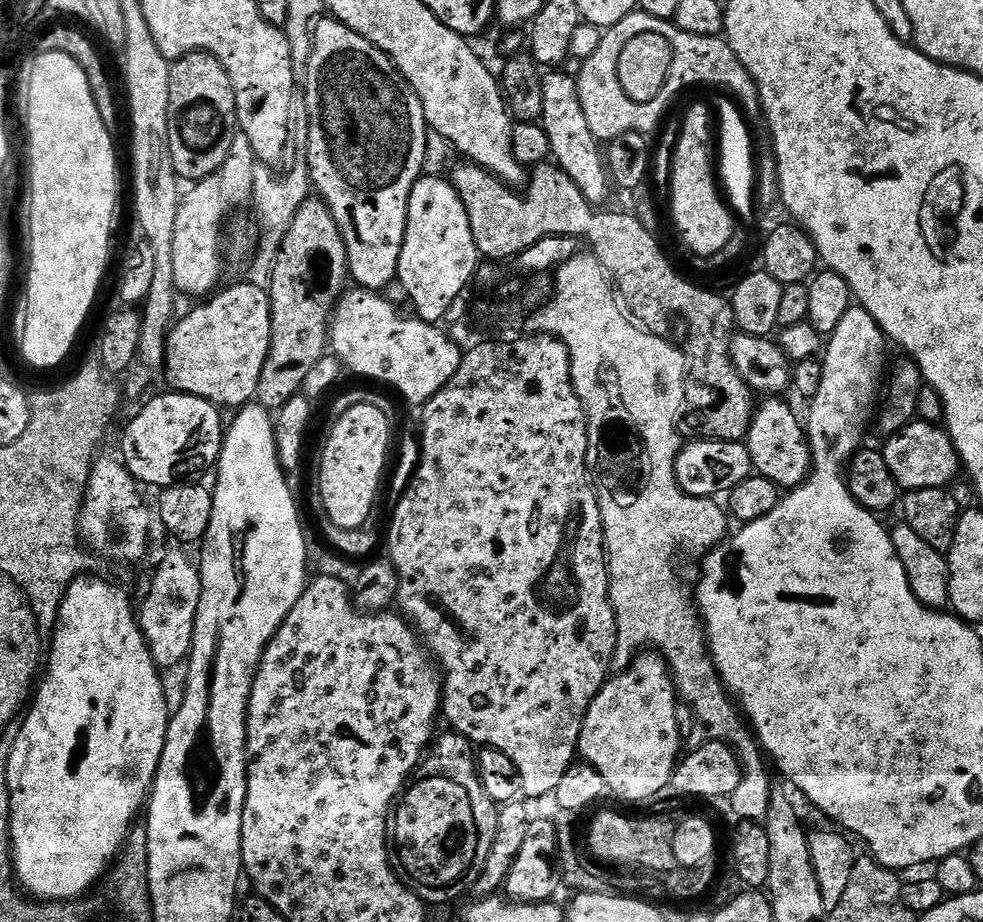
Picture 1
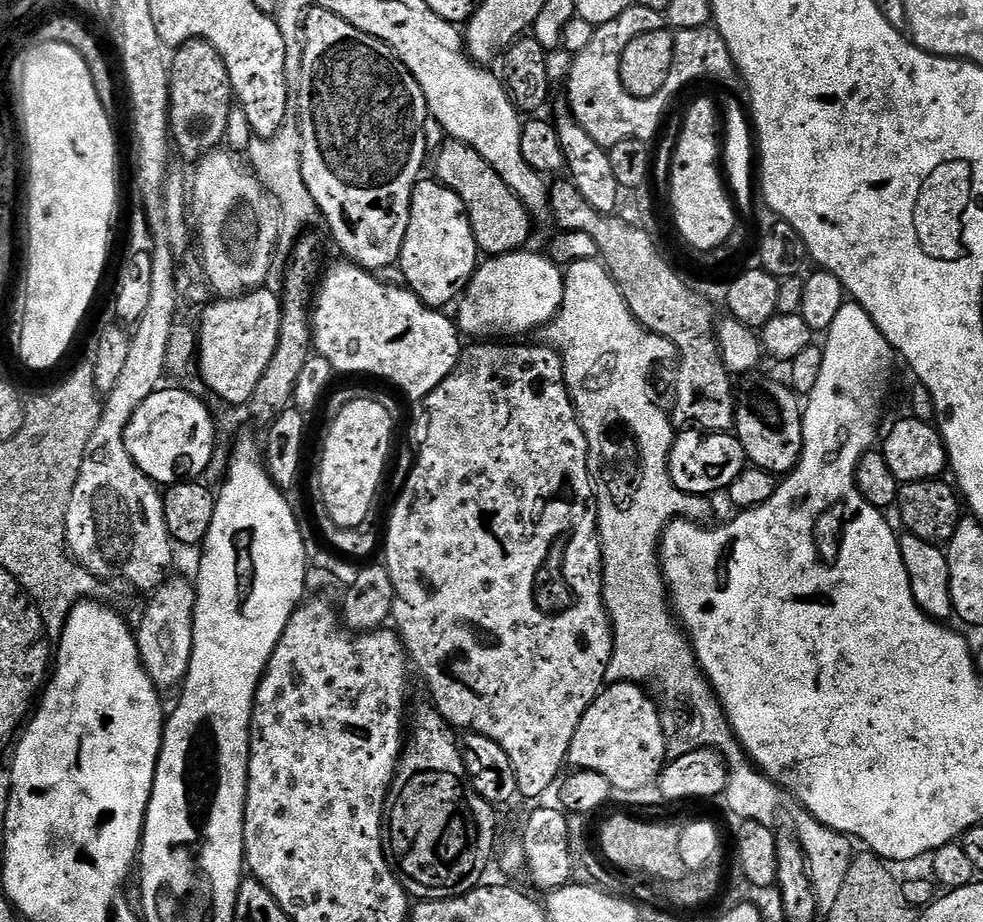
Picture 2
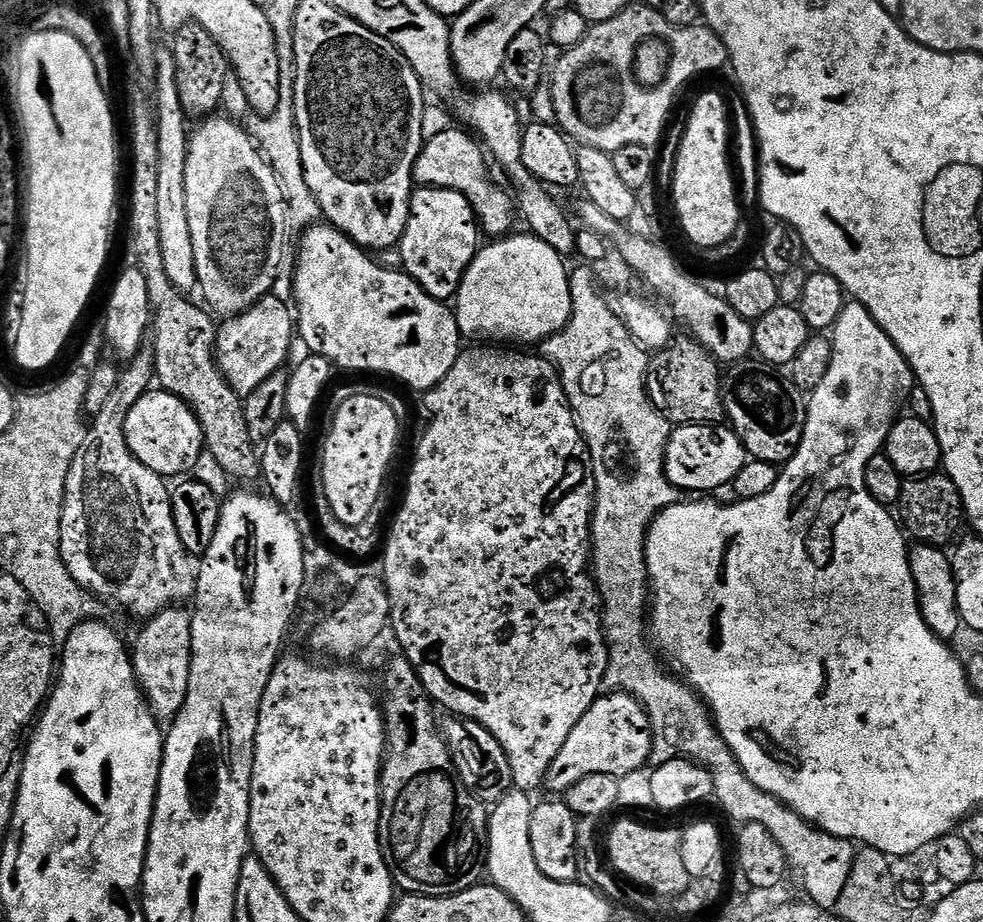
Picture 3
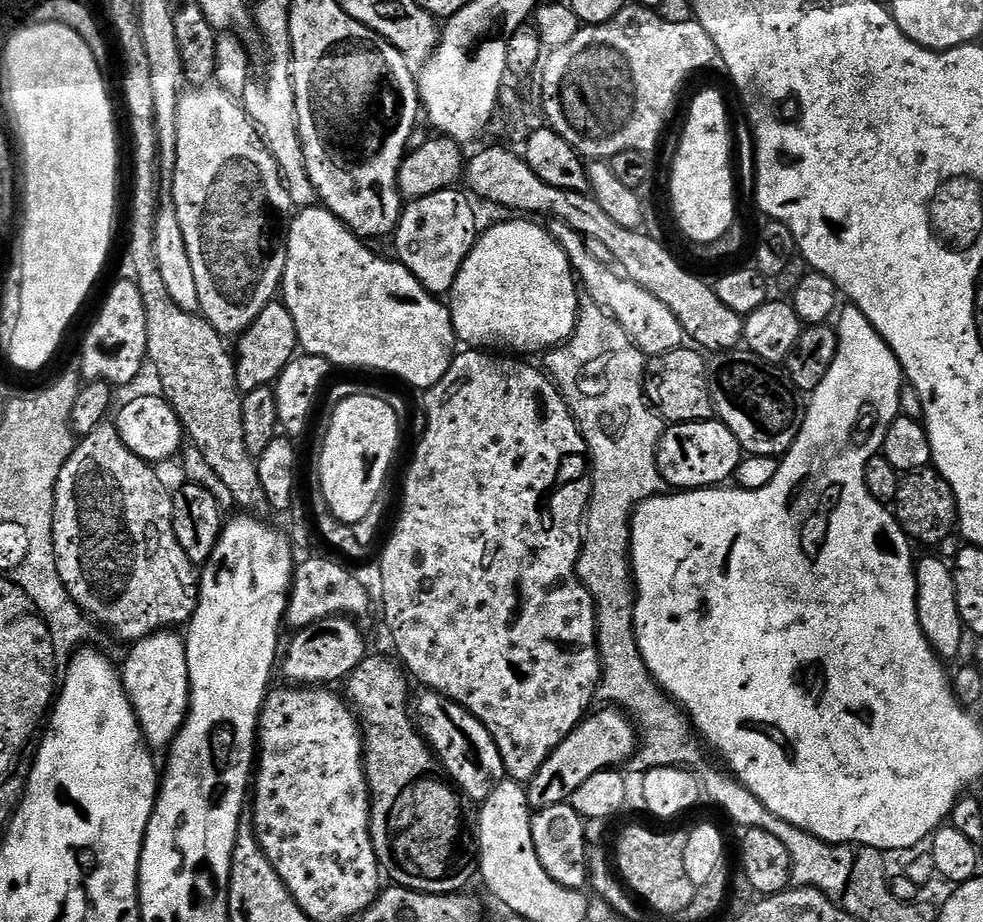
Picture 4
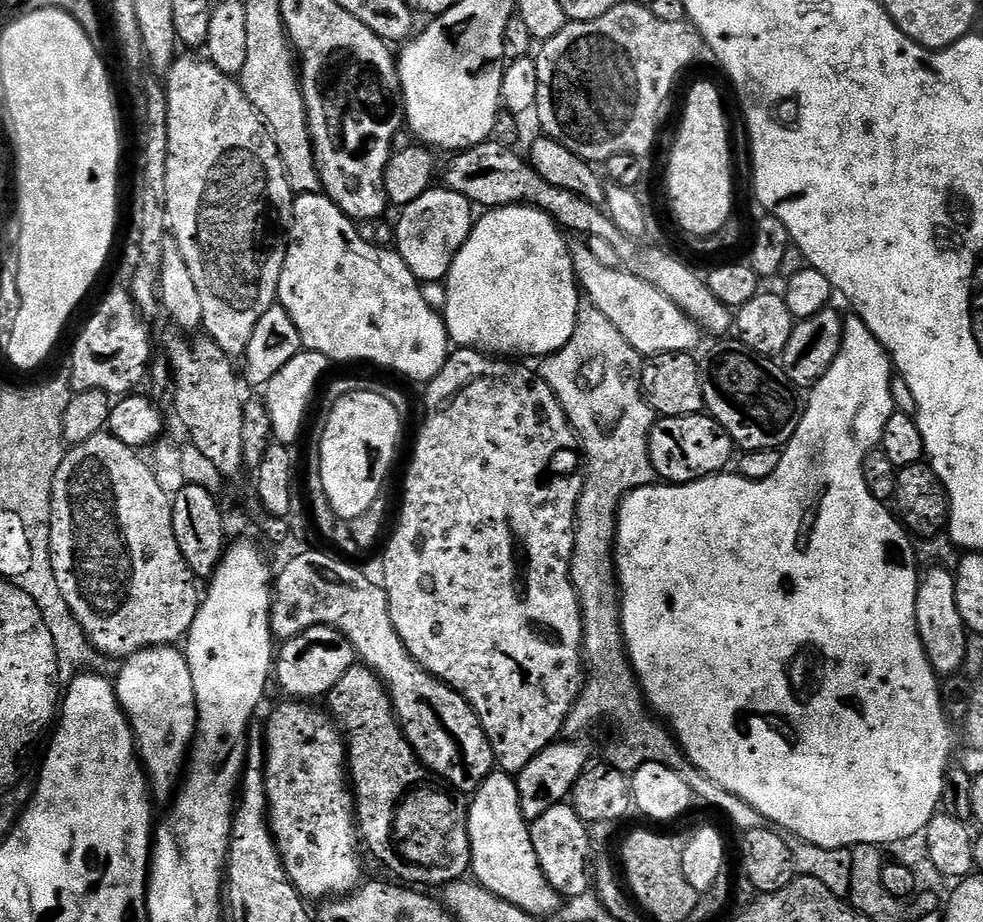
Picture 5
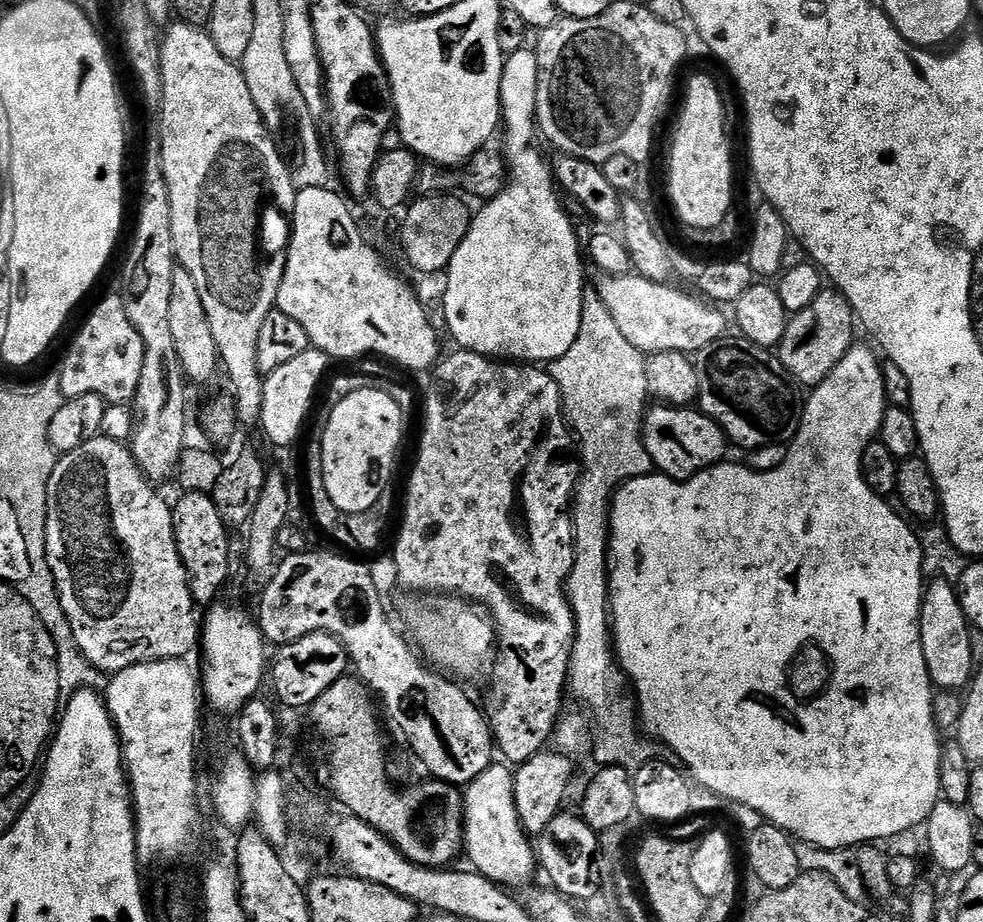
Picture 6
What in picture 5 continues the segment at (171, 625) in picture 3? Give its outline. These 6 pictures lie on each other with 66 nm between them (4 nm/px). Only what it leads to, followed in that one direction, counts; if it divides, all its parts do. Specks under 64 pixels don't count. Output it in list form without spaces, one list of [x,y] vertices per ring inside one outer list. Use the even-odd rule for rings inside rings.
[[[165,646],[142,650],[138,654],[127,657],[123,664],[124,666],[122,665],[114,679],[116,697],[125,716],[128,717],[132,735],[136,738],[136,750],[147,775],[151,795],[157,801],[171,801],[181,783],[192,738],[196,734],[196,695],[188,657],[179,647]]]

